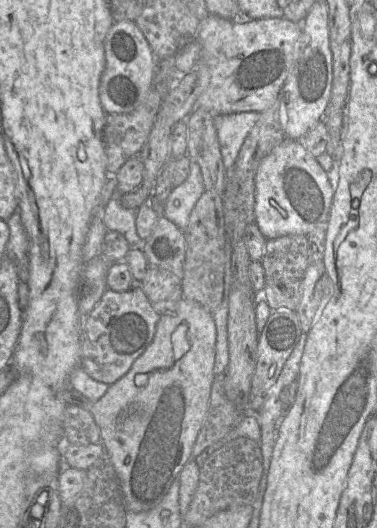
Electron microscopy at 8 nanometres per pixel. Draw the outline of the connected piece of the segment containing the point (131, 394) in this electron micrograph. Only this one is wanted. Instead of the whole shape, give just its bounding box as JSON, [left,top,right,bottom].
[89,298,216,512]

